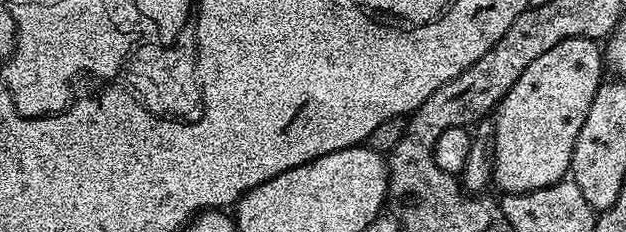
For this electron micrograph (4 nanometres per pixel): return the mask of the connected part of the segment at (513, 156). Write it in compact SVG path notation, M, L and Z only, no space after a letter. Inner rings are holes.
M569 39L568 41L560 41L560 45L552 45L552 49L548 49L548 53L536 57L536 61L532 61L532 65L528 65L528 69L524 69L524 73L520 73L516 85L512 85L512 89L508 89L508 93L498 102L497 108L492 115L494 124L492 179L496 185L498 182L499 192L508 195L519 195L536 189L544 189L553 183L561 183L567 178L570 162L572 161L572 153L576 145L576 137L580 137L580 129L584 125L584 117L588 117L588 109L592 109L592 101L596 97L598 88L604 79L602 71L604 72L604 51L595 40Z

